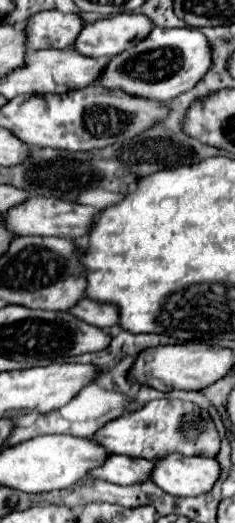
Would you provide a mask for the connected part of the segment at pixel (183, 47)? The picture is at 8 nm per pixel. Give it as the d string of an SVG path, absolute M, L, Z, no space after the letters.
M154 26L142 42L112 56L108 60L102 80L94 84L106 86L108 90L122 90L134 98L148 98L156 102L170 102L178 94L190 90L212 66L210 44L206 36L192 28L160 28Z

